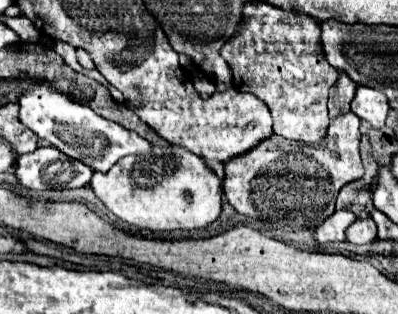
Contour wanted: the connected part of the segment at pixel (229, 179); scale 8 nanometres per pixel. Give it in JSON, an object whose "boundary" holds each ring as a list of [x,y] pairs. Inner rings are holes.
{"boundary":[[[352,112],[330,120],[324,142],[306,144],[300,154],[296,142],[272,136],[256,150],[244,154],[244,158],[232,158],[232,162],[224,164],[224,196],[236,212],[256,218],[274,230],[314,230],[334,212],[340,188],[364,176],[358,148],[360,136],[360,118]]]}

